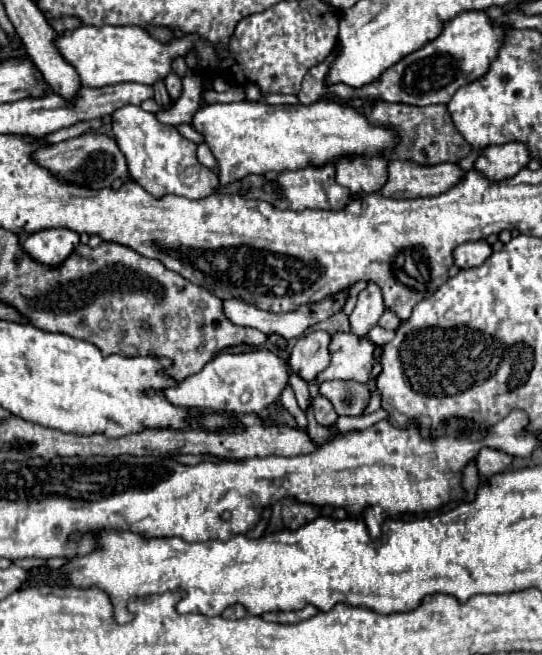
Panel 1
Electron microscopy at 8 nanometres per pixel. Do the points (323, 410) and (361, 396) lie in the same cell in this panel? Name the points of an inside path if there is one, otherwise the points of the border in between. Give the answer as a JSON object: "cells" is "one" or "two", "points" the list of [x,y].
{"cells":"two","points":[[319,385],[319,394],[327,398],[327,400],[329,400],[329,402],[333,404],[333,408],[335,408],[335,412],[337,412],[339,417]]}

